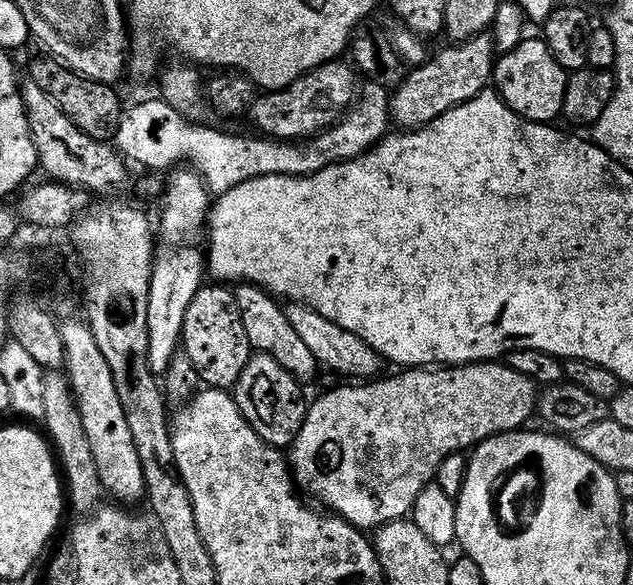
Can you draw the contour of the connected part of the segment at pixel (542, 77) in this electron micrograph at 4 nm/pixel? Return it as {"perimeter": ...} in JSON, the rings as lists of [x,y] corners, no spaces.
{"perimeter":[[[523,43],[515,50],[502,54],[495,67],[495,77],[504,80],[505,86],[510,86],[509,91],[504,92],[505,101],[521,115],[531,121],[553,123],[557,116],[560,118],[564,114],[570,74],[559,67],[548,48]]]}

